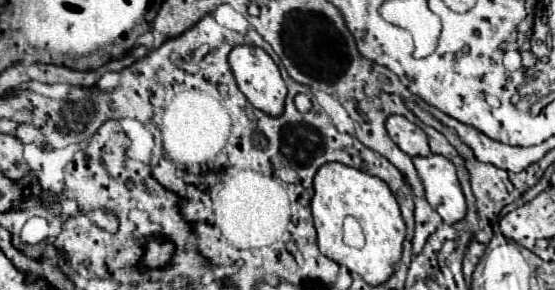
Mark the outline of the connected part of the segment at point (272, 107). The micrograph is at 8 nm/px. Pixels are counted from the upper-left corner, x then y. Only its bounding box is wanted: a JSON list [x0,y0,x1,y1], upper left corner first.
[229,45,287,117]

